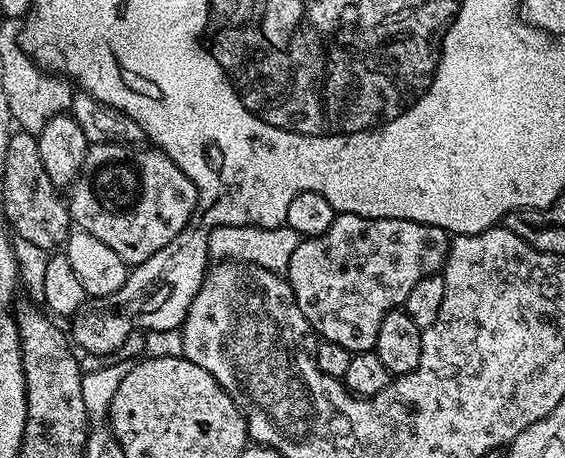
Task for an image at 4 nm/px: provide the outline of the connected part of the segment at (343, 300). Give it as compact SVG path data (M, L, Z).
M337 214L334 225L313 239L301 238L286 272L298 309L321 340L342 345L350 352L370 351L376 346L378 329L389 311L403 308L410 289L422 277L437 274L448 259L450 236L434 225L405 219L367 219L361 215Z

